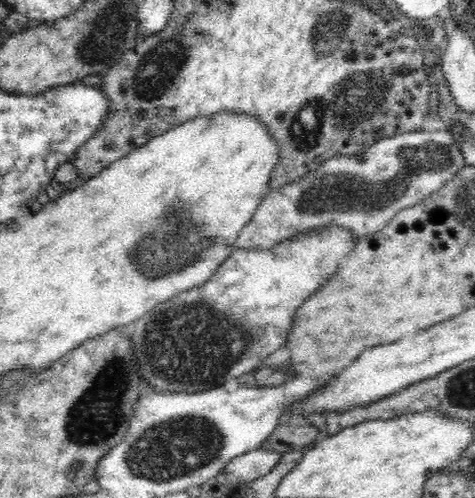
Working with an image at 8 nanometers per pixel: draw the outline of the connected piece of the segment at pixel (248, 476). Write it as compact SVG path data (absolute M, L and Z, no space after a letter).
M261 448L251 450L233 459L230 464L226 464L222 472L244 481L253 481L270 474L276 468L276 464L282 460L280 453L272 450L265 451Z

